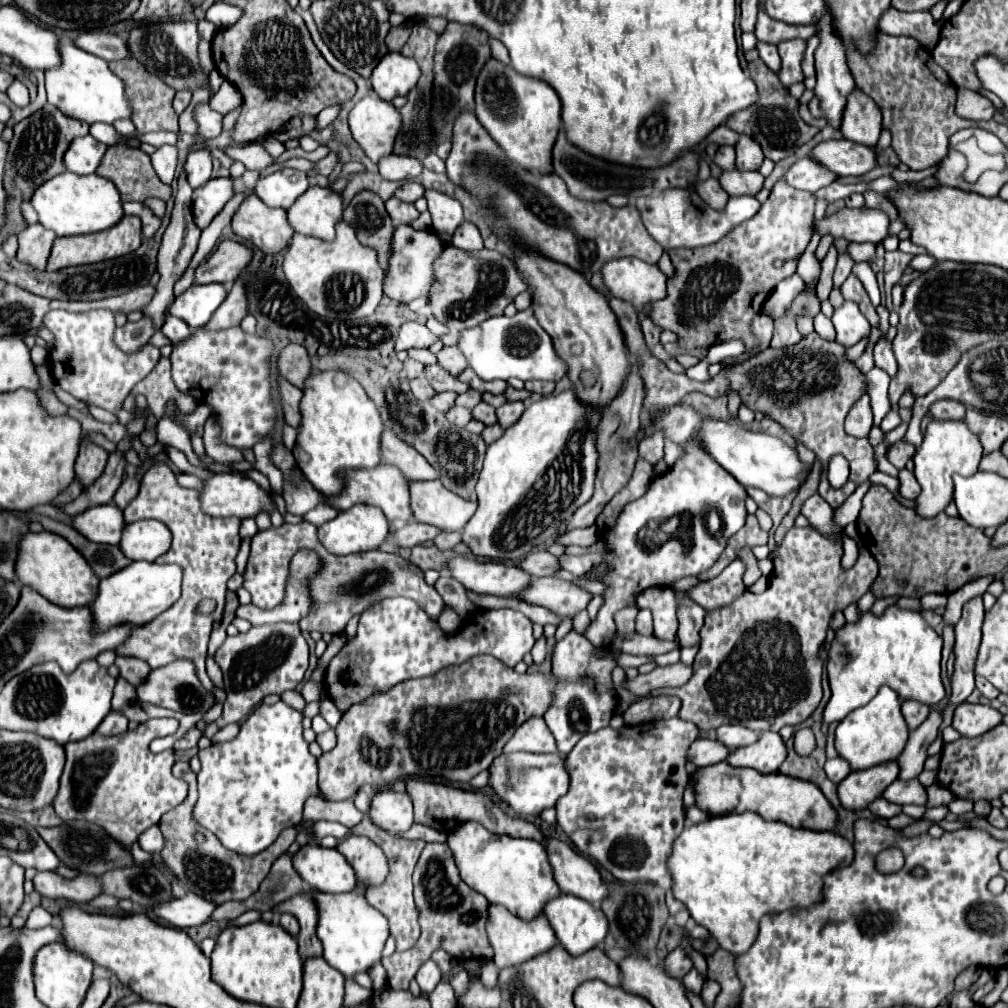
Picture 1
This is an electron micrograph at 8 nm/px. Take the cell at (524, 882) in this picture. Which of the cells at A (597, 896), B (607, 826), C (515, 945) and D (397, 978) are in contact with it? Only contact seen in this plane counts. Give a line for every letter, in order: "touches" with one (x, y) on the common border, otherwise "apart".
A: touches (552, 867)
B: apart
C: touches (514, 913)
D: touches (462, 877)

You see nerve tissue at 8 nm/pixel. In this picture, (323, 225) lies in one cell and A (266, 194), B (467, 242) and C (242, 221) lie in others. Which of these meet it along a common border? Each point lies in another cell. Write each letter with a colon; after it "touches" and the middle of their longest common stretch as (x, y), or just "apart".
A: touches (298, 197)
B: apart
C: touches (289, 222)

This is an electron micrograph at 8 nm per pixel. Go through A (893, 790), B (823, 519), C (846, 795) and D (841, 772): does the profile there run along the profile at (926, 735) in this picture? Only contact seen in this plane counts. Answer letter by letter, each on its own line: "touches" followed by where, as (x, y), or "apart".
A: touches (907, 779)
B: apart
C: touches (898, 768)
D: apart

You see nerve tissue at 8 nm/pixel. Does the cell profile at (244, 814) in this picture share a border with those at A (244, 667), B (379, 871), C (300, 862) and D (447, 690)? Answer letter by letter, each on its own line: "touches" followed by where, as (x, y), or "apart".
A: touches (250, 713)
B: apart
C: apart
D: touches (317, 776)

